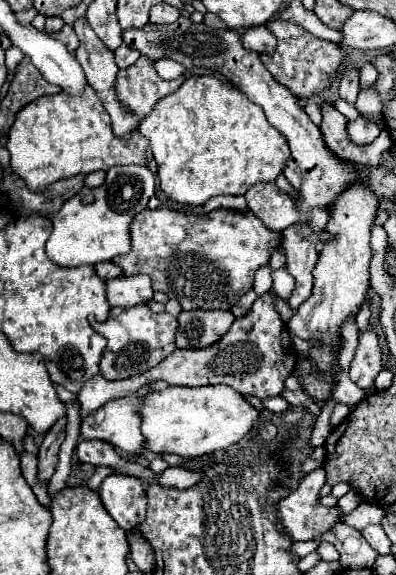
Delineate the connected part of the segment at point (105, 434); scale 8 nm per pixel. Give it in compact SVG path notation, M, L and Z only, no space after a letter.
M148 383L140 387L134 395L130 397L122 397L122 399L114 399L106 405L102 405L98 411L90 413L84 421L82 421L82 427L80 427L80 433L84 439L102 439L106 443L112 443L116 449L122 449L124 453L128 455L144 455L148 451L148 443L146 443L146 437L142 435L140 431L140 423L142 423L142 417L140 417L140 405L144 403L144 395L148 395L149 388Z

